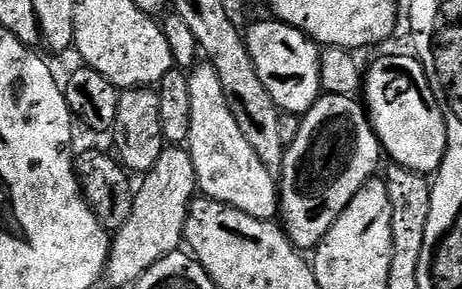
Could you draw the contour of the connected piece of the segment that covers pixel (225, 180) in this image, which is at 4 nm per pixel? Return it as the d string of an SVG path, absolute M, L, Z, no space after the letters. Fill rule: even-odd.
M209 63L195 64L189 70L192 91L192 123L188 148L196 171L201 196L210 197L225 205L244 211L256 219L273 221L279 216L279 188L276 177L269 165L264 164L260 155L252 151L252 143L244 139L236 115L228 107L224 87L220 87L220 75Z

